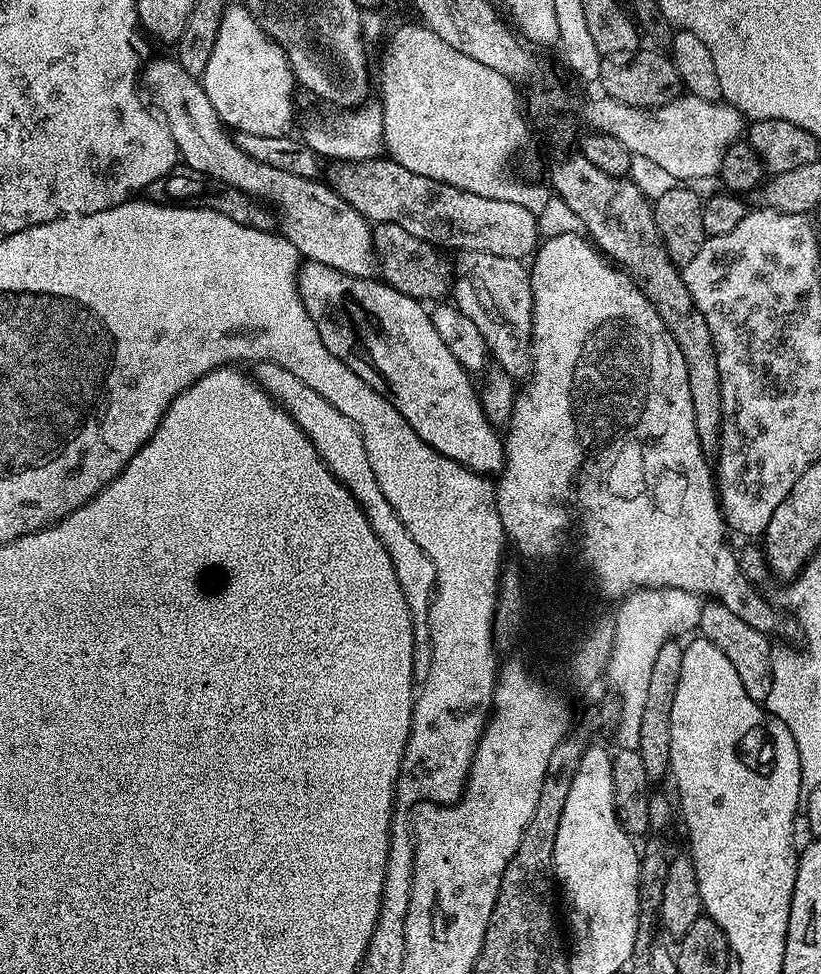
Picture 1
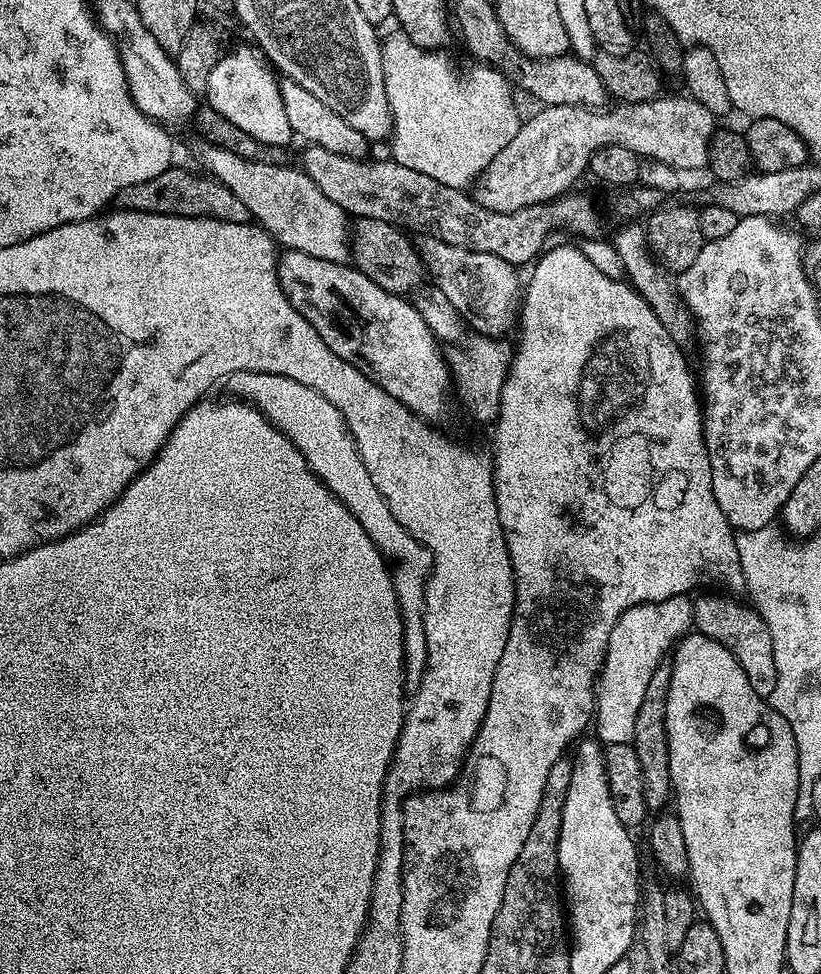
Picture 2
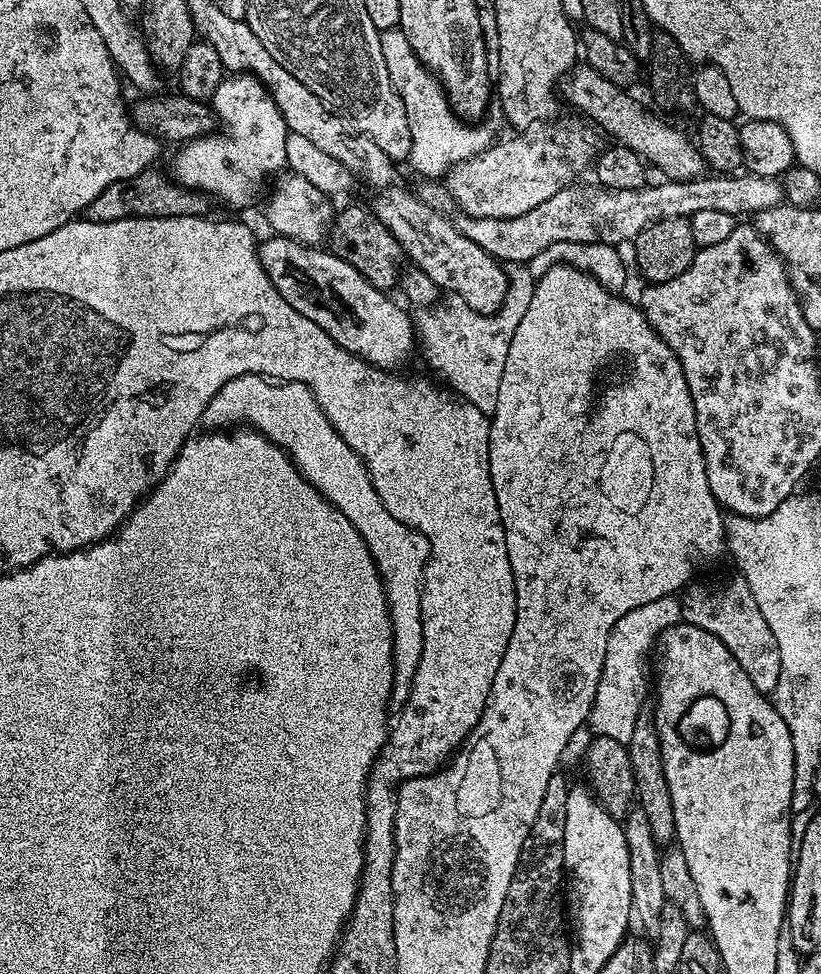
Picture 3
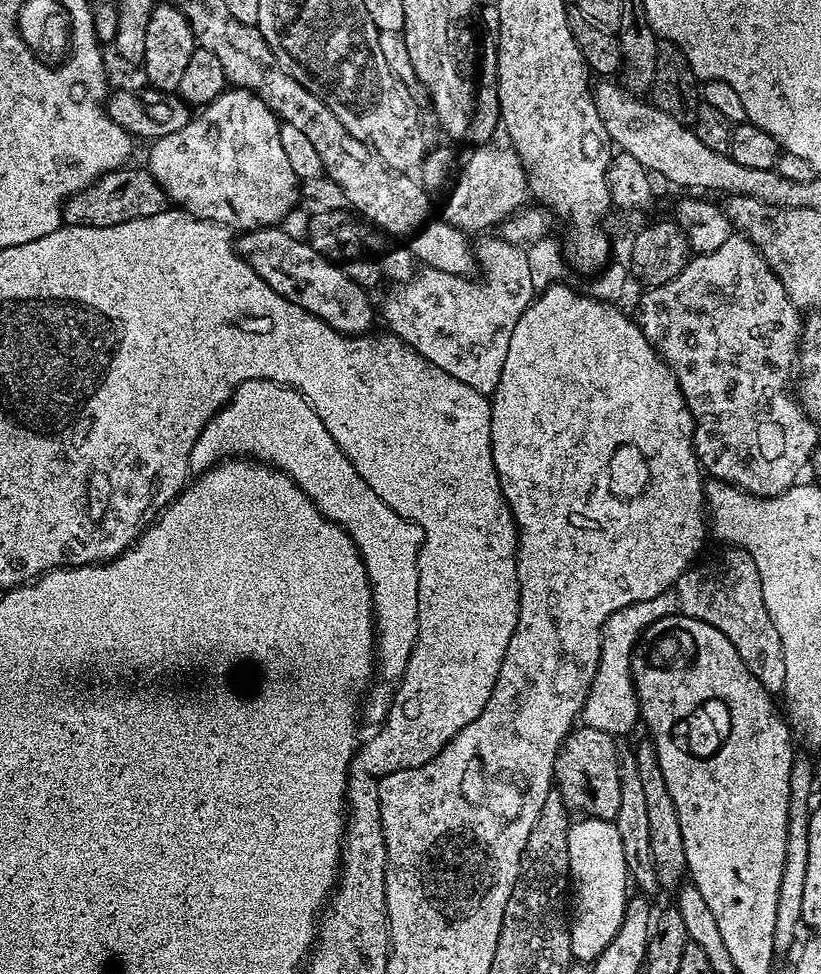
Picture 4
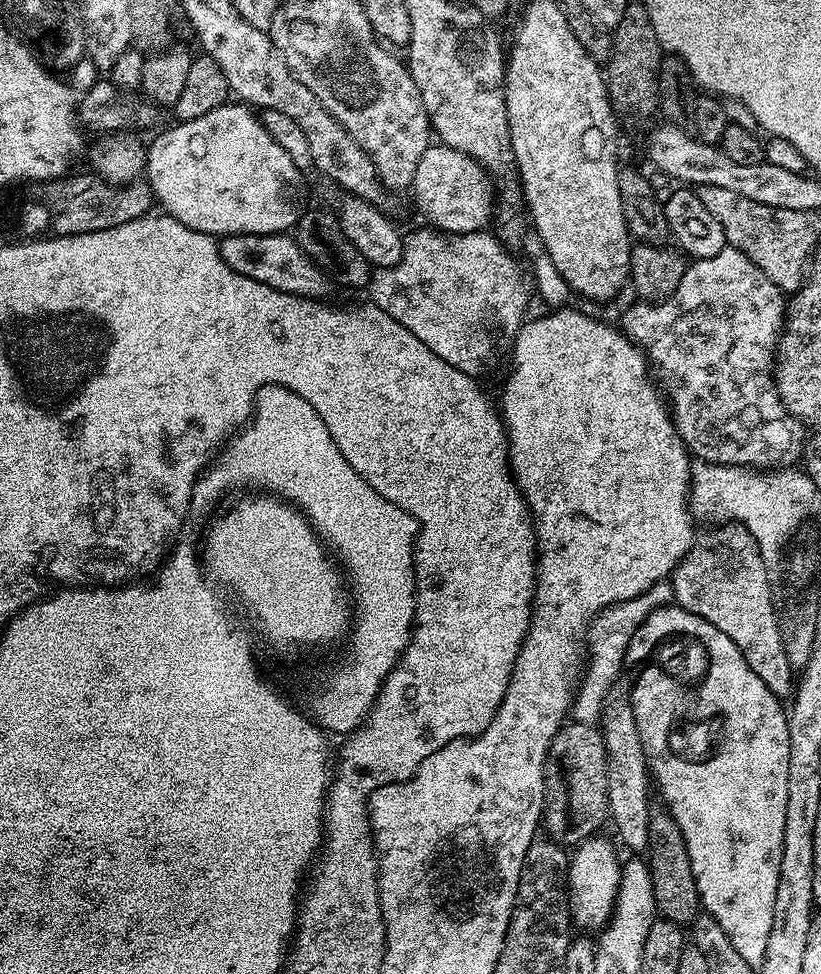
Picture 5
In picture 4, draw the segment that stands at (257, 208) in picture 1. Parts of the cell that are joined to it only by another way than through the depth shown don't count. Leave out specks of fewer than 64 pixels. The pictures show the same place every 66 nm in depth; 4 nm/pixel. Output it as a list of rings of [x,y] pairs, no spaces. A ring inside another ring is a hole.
[[[125,166],[117,172],[107,172],[90,187],[71,196],[64,204],[63,223],[105,228],[106,226],[122,226],[122,222],[134,222],[138,218],[150,218],[154,214],[162,214],[170,204],[168,195],[162,190],[162,186],[158,186],[158,182],[147,167],[132,167]]]

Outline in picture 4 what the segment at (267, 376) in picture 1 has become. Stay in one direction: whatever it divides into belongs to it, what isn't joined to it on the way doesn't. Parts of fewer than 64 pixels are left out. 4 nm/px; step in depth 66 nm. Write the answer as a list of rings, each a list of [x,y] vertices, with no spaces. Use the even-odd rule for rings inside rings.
[[[249,378],[236,388],[236,393],[212,417],[196,439],[192,452],[188,455],[188,467],[193,473],[203,474],[221,463],[222,458],[251,458],[286,473],[316,503],[318,510],[327,520],[333,520],[346,530],[346,534],[350,534],[354,546],[364,560],[368,581],[372,587],[372,612],[376,616],[374,692],[376,688],[377,701],[365,699],[362,708],[368,713],[378,711],[380,704],[391,705],[396,688],[406,674],[406,666],[410,662],[418,638],[418,554],[424,545],[422,526],[390,510],[384,498],[377,494],[374,488],[366,486],[362,474],[354,470],[350,458],[346,458],[338,442],[330,438],[330,430],[322,426],[322,418],[318,418],[318,414],[303,394],[295,392],[287,384],[275,384],[270,378]]]

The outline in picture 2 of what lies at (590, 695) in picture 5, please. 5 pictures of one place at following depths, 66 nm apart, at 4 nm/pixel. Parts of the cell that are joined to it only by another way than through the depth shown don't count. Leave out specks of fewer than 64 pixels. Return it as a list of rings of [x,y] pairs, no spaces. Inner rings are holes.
[[[671,596],[656,604],[639,604],[622,613],[614,630],[610,630],[604,666],[598,677],[594,713],[594,736],[602,745],[632,743],[646,685],[669,649],[687,633],[684,632],[687,628],[693,627],[692,606],[693,601],[688,596]]]

